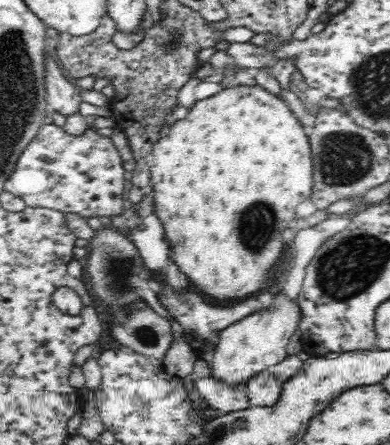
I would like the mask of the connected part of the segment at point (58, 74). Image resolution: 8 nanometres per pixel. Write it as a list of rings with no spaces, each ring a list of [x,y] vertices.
[[[46,54],[46,103],[50,112],[57,112],[69,117],[80,112],[82,102],[81,89],[63,76],[59,66]]]

